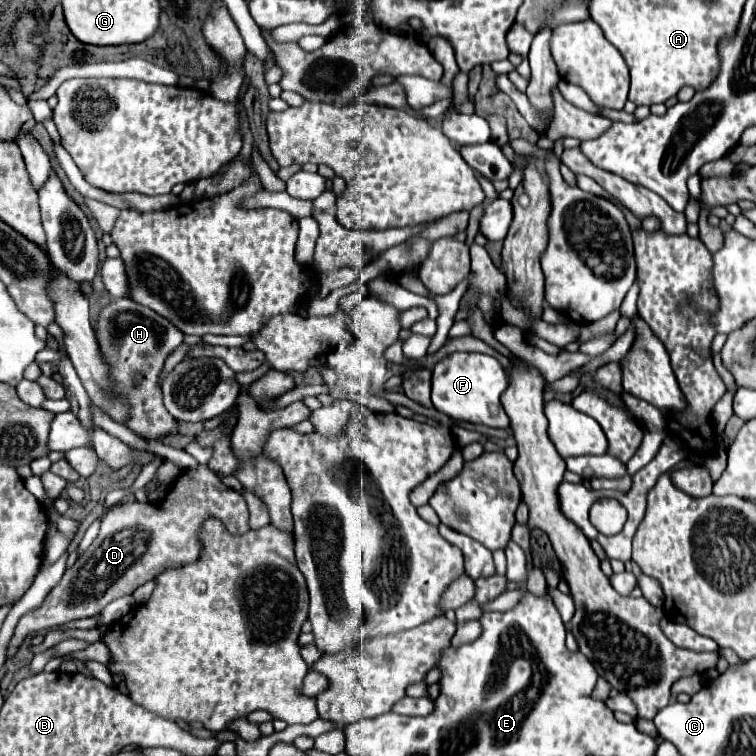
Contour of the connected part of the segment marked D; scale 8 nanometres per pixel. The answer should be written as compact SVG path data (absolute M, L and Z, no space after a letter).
M207 466L181 474L161 504L125 502L109 508L101 518L99 536L87 552L63 574L61 582L45 598L43 606L27 612L19 620L7 656L13 656L21 640L31 632L97 616L109 602L125 594L133 594L137 586L153 580L161 572L196 561L202 552L199 530L207 518L221 520L227 532L235 536L251 530L249 510L243 496L227 488Z

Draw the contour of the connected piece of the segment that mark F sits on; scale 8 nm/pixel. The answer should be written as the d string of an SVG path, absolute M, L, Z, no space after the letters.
M455 352L435 364L433 368L433 406L451 416L471 424L485 424L489 428L509 428L509 416L501 406L501 394L507 390L509 376L503 366L487 354Z

